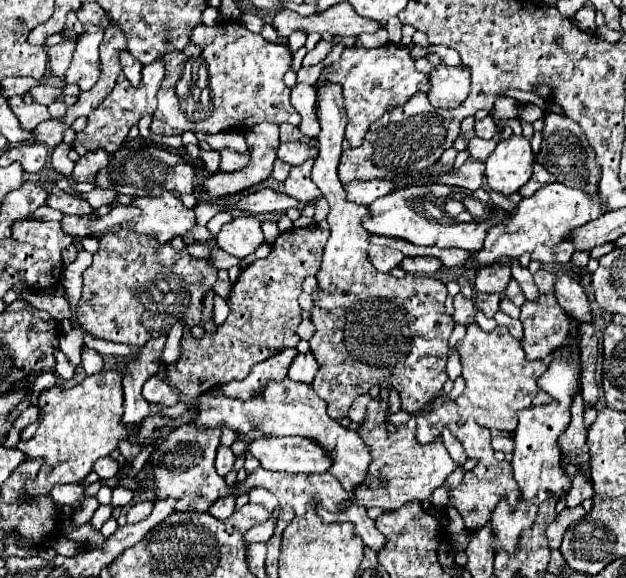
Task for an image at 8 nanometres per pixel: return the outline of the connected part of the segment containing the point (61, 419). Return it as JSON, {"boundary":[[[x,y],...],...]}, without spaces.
{"boundary":[[[101,370],[93,376],[85,376],[85,380],[69,390],[49,388],[39,396],[41,406],[41,426],[37,428],[31,440],[21,440],[17,448],[25,452],[27,458],[45,458],[45,466],[41,468],[35,482],[29,484],[29,496],[47,494],[55,484],[65,482],[81,482],[93,468],[95,460],[101,456],[109,456],[117,450],[121,440],[129,438],[129,424],[121,422],[123,416],[123,388],[121,388],[121,372],[117,370]]]}

